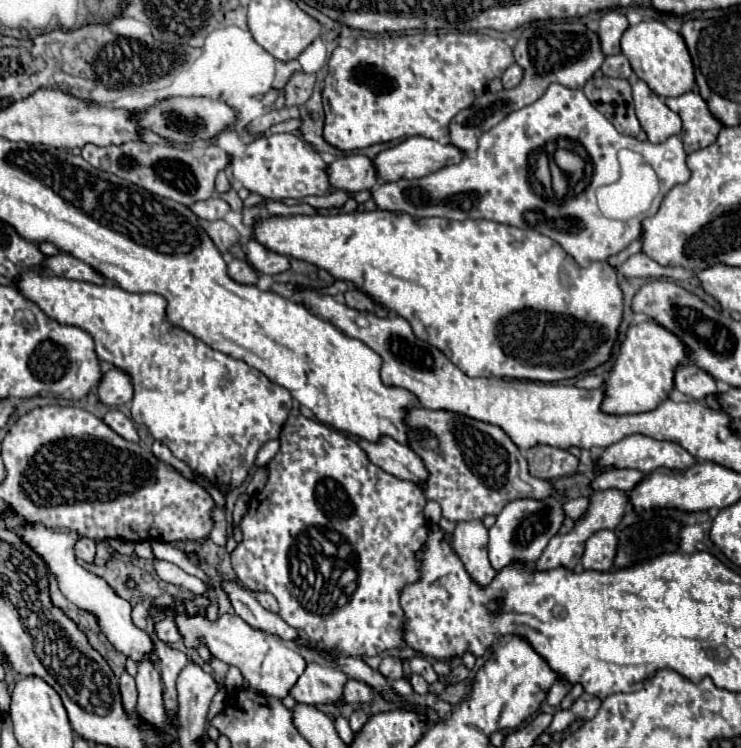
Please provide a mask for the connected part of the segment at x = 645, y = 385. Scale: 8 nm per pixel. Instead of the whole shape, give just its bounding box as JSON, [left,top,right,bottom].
[600,320,688,414]

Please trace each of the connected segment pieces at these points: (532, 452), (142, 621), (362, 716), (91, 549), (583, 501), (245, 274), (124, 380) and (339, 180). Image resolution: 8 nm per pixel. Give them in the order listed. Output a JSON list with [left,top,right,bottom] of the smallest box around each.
[[526,446,578,480],[132,604,150,630],[350,708,368,732],[76,536,96,562],[564,496,590,520],[228,258,258,284],[98,368,134,406],[328,154,378,194]]

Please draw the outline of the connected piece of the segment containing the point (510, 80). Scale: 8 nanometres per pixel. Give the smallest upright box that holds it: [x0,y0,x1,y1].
[502,64,524,88]

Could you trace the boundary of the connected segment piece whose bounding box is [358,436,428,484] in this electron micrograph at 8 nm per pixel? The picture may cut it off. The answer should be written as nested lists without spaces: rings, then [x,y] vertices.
[[[382,436],[376,444],[368,440],[358,440],[360,446],[364,446],[364,452],[376,466],[382,470],[394,474],[396,478],[402,480],[412,480],[416,484],[426,482],[428,472],[422,464],[422,460],[410,450],[410,446],[396,442],[390,436]]]

